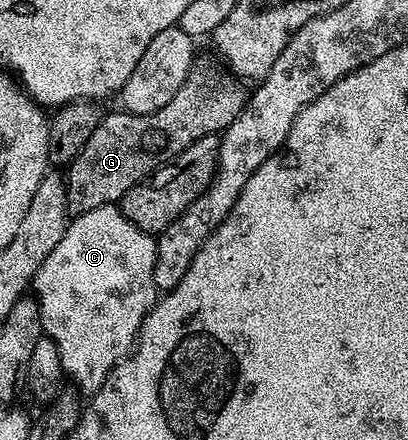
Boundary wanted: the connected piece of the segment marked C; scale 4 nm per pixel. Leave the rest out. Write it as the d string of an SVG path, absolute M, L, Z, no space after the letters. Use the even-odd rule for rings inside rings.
M114 204L112 206L104 206L103 208L91 208L91 212L78 214L70 221L63 232L63 240L59 240L59 244L55 244L55 248L51 248L51 256L47 256L47 260L43 260L39 272L33 277L31 290L39 304L41 329L44 337L50 338L59 348L68 381L78 391L92 396L108 380L110 374L113 373L113 367L120 364L123 359L128 358L134 349L135 339L140 335L143 320L147 317L149 310L155 305L159 297L159 291L155 288L155 280L153 279L155 276L156 255L156 237L147 232L143 232L139 228L135 228L135 224L131 224L131 220L127 220L127 216L123 216L120 205Z

